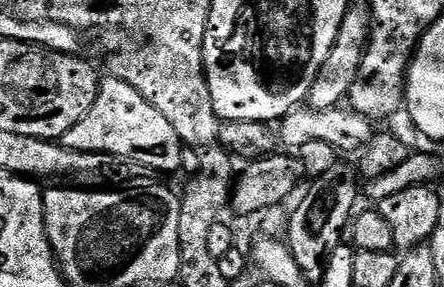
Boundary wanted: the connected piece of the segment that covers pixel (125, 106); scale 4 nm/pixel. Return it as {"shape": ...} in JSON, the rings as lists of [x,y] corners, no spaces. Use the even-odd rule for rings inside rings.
{"shape":[[[114,78],[104,79],[100,83],[99,93],[89,114],[85,114],[85,118],[81,118],[81,122],[77,122],[77,126],[73,126],[73,130],[69,130],[63,135],[61,143],[69,150],[104,152],[120,156],[122,160],[132,161],[144,169],[152,168],[155,172],[176,173],[180,171],[181,154],[184,148],[178,134],[173,130],[173,126],[169,126],[169,121],[158,110],[153,110],[153,106],[149,106],[149,102],[145,102],[145,98],[141,98],[141,94],[137,94],[137,90],[133,90],[133,86]]]}

